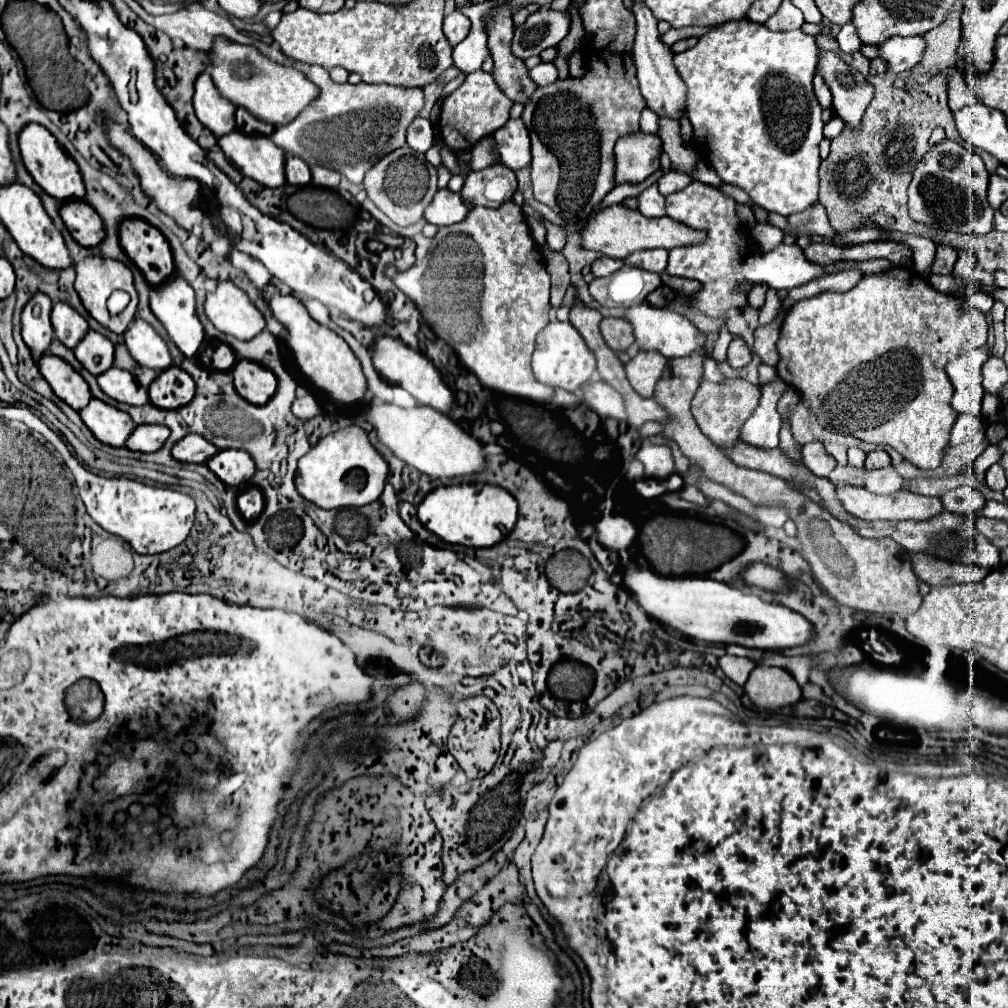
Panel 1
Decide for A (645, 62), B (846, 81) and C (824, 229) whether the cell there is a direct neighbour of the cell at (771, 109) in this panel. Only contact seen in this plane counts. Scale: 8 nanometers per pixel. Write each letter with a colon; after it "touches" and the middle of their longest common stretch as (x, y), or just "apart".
A: touches (682, 81)
B: touches (816, 63)
C: touches (803, 210)

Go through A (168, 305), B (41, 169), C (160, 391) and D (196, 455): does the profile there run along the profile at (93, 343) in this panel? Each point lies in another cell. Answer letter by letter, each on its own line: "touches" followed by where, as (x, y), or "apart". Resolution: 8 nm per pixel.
A: apart
B: apart
C: apart
D: apart

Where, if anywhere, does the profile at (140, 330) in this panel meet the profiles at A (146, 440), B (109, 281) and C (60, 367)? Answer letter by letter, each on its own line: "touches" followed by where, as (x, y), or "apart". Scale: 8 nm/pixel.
A: apart
B: touches (129, 324)
C: apart

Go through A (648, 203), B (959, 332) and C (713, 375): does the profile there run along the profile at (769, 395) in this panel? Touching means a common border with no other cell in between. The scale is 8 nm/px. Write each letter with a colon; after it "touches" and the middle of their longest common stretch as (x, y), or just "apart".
A: apart
B: touches (783, 380)
C: apart

